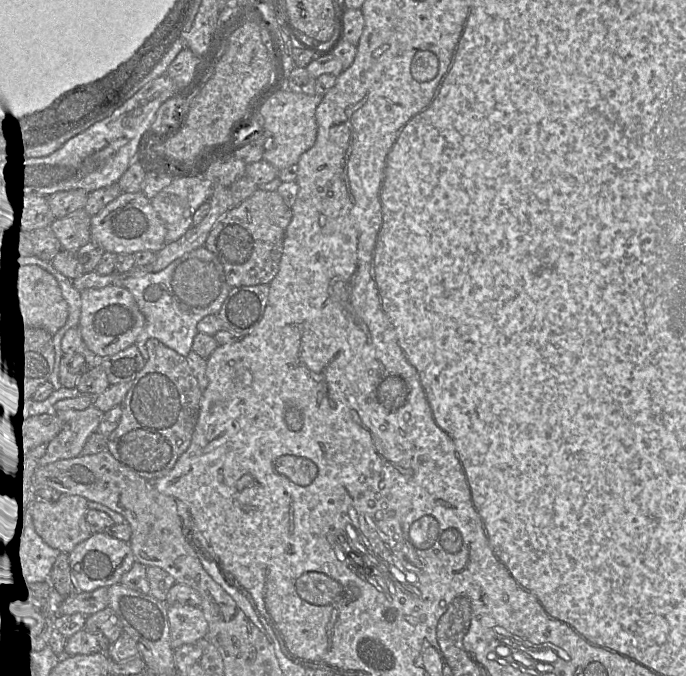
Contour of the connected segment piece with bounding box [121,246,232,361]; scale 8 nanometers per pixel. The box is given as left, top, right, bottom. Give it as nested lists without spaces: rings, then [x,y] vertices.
[[[204,246],[184,254],[159,272],[151,272],[142,276],[125,277],[121,286],[130,291],[140,312],[144,316],[144,327],[135,341],[135,345],[144,361],[148,359],[145,344],[151,338],[158,340],[167,348],[186,357],[192,350],[194,337],[198,333],[197,324],[199,321],[205,316],[211,314],[217,315],[232,289],[225,281],[220,261]]]

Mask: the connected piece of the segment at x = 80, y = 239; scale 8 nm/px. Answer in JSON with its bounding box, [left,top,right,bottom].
[48,209,91,252]

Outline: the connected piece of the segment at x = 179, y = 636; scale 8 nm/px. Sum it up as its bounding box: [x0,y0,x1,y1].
[167,604,208,650]

